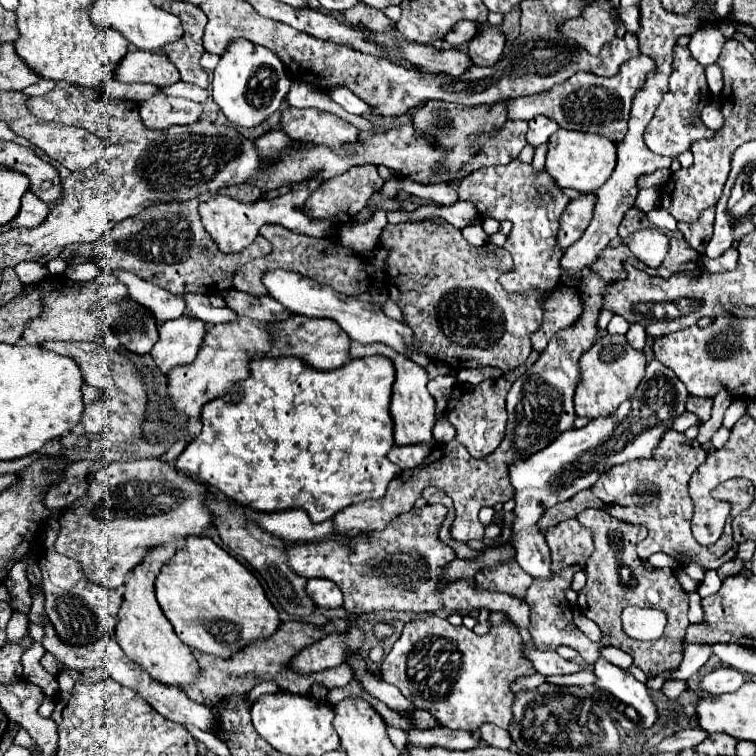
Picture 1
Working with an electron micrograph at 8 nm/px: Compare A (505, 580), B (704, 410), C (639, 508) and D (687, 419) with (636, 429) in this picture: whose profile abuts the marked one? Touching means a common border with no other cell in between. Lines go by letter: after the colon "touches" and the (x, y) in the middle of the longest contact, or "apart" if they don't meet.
A: touches (523, 569)
B: touches (686, 403)
C: touches (635, 461)
D: touches (677, 418)

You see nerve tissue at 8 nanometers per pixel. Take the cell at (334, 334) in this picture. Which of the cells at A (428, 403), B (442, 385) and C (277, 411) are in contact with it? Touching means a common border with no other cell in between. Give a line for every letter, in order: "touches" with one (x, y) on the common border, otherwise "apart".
A: touches (349, 350)
B: apart
C: touches (307, 363)

